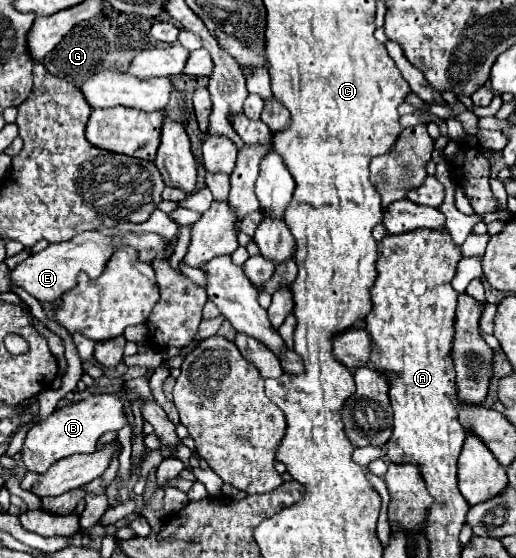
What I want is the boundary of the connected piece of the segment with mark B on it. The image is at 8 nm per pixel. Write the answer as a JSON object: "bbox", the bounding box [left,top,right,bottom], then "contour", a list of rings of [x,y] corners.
{"bbox":[20,394,126,474],"contour":[[[92,394],[88,400],[80,400],[66,408],[56,408],[48,418],[38,422],[26,436],[20,450],[22,462],[28,472],[44,474],[54,462],[72,454],[90,454],[96,450],[96,442],[110,430],[120,430],[126,424],[122,400],[110,394]]]}

